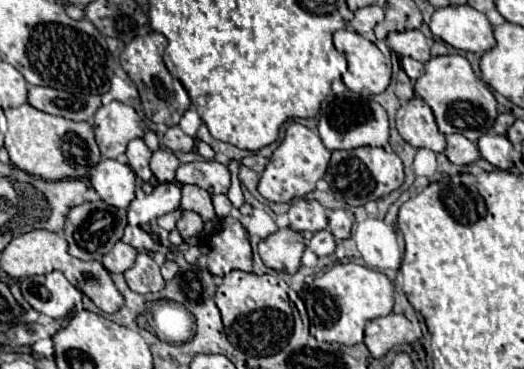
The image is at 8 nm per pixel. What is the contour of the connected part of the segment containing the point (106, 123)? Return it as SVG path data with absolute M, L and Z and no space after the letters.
M111 101L101 105L93 117L95 141L103 157L117 159L125 153L127 143L135 137L143 137L147 127L137 115L137 111L125 103Z

